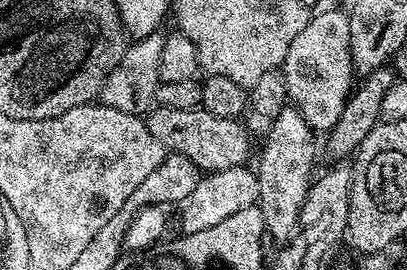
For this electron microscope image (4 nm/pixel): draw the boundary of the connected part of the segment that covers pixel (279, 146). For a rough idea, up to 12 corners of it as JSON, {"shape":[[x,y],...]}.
{"shape":[[282,109],[256,166],[267,235],[285,244],[314,174],[316,136]]}

